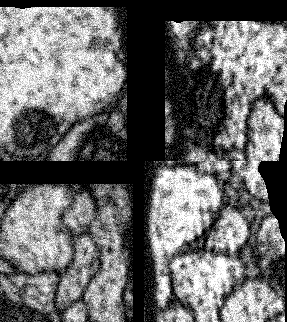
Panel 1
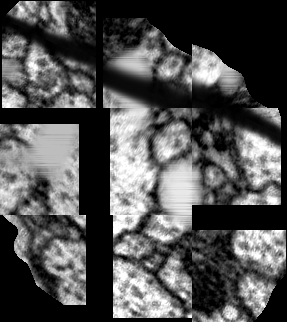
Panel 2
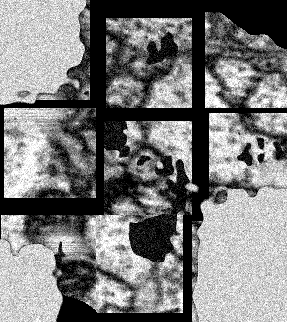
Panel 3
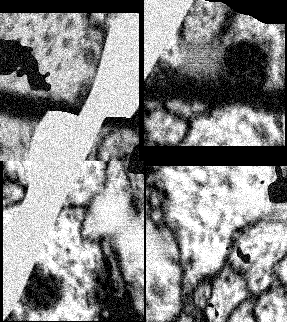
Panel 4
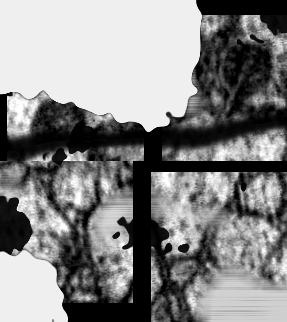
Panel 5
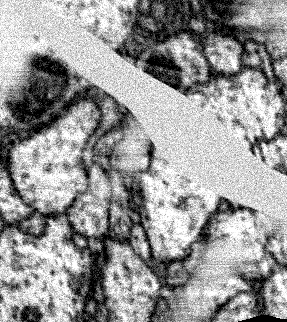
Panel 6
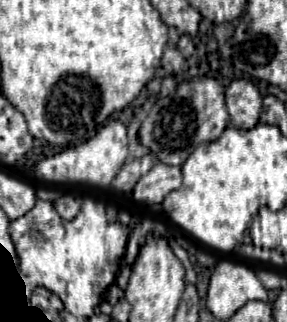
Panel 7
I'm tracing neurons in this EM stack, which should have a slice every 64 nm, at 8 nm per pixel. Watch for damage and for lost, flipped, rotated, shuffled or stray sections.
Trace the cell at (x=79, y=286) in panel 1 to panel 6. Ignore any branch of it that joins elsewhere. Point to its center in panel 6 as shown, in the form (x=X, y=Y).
(x=89, y=217)

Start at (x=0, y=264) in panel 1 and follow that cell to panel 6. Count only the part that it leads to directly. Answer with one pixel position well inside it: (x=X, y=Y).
(x=34, y=227)

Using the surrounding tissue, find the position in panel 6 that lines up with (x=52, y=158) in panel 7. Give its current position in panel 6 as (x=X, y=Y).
(x=20, y=144)

